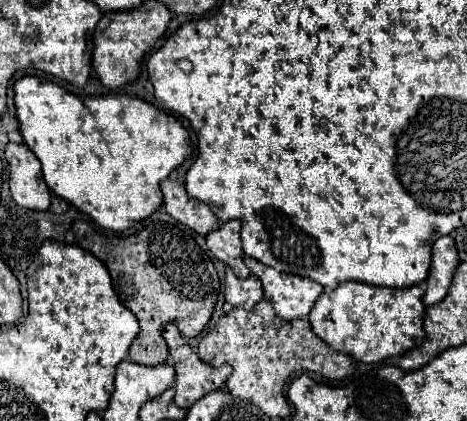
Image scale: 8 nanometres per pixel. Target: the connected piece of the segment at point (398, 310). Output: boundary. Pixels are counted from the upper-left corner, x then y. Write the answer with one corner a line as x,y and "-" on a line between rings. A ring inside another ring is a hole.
345,282
335,290
323,290
309,312
309,322
313,332
331,348
345,352
359,362
381,362
391,356
401,356
421,342
421,322
425,314
421,298
423,290
419,286
385,288
363,282

